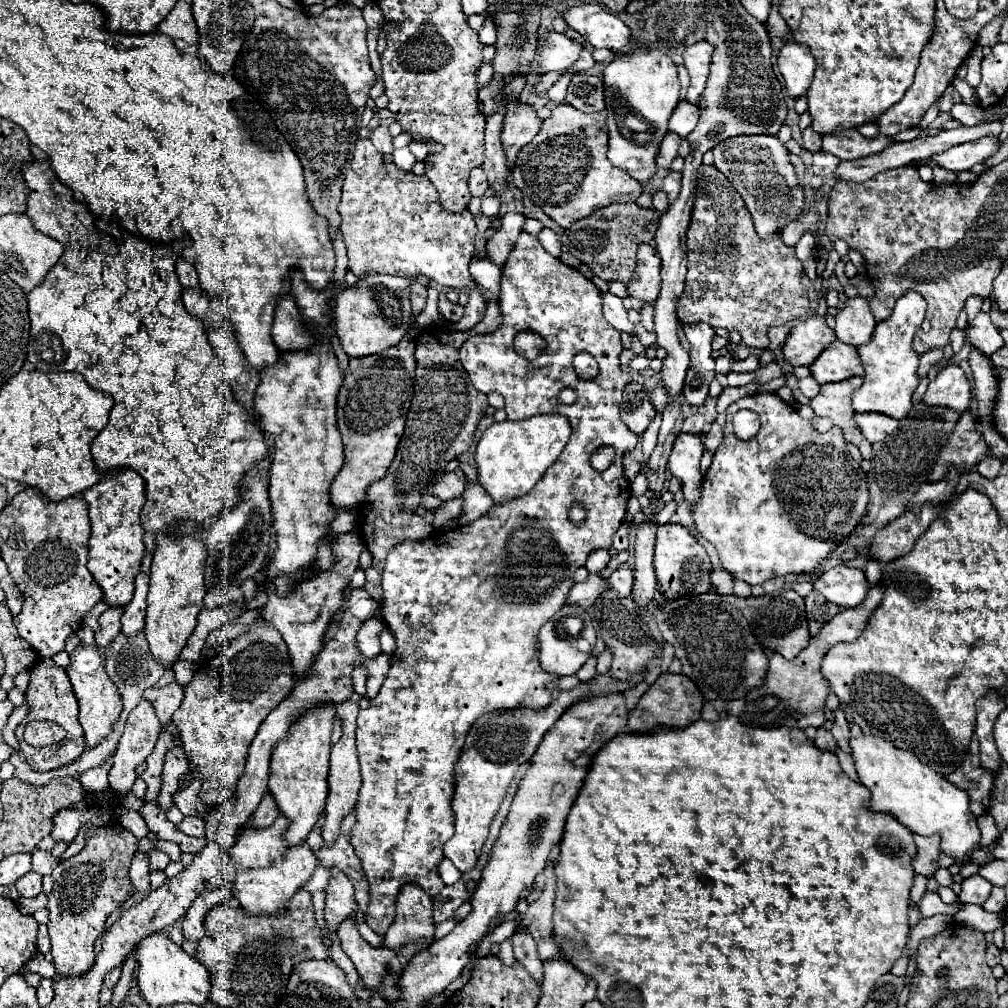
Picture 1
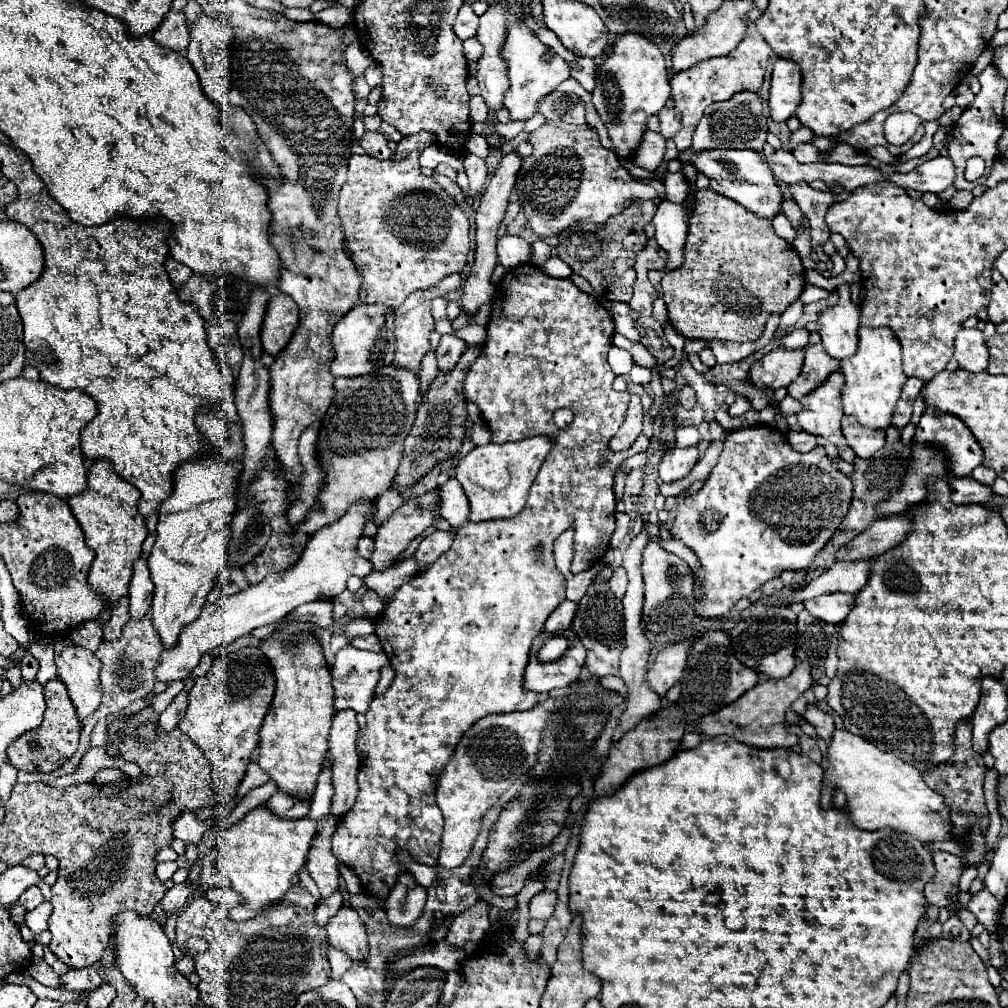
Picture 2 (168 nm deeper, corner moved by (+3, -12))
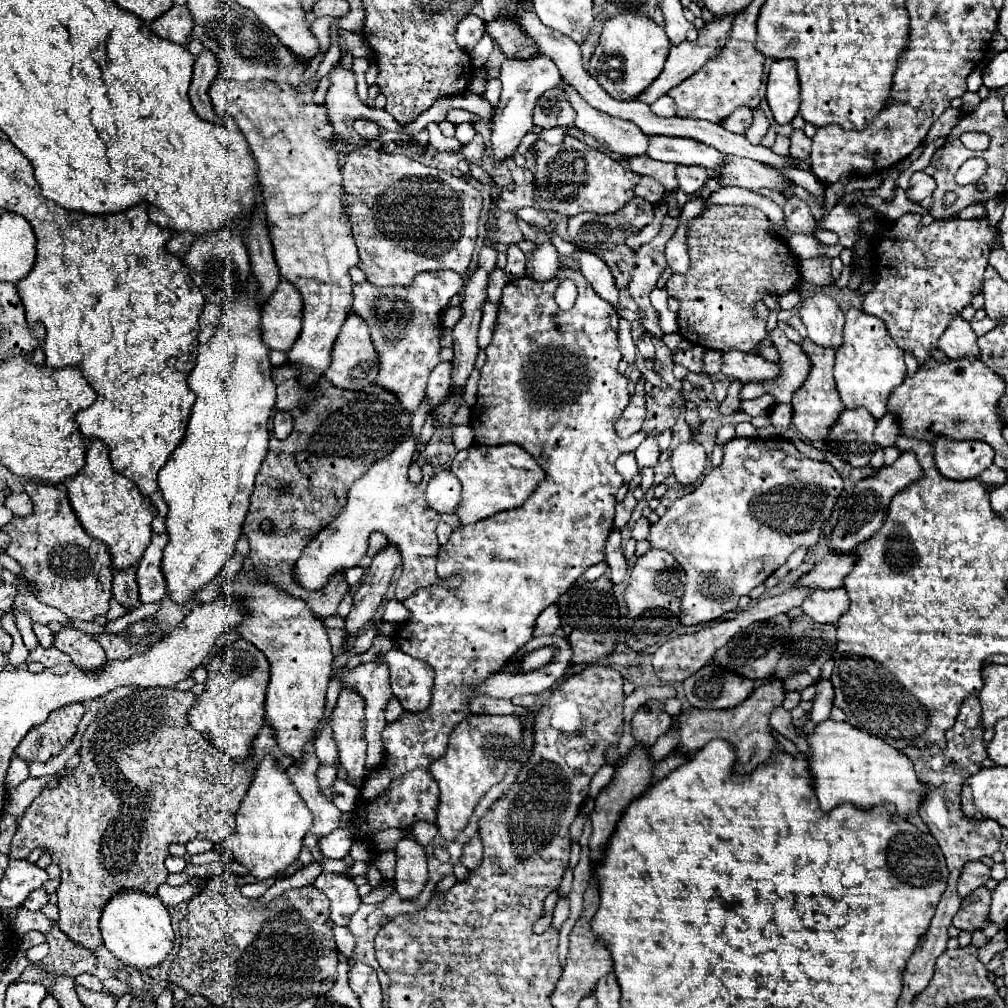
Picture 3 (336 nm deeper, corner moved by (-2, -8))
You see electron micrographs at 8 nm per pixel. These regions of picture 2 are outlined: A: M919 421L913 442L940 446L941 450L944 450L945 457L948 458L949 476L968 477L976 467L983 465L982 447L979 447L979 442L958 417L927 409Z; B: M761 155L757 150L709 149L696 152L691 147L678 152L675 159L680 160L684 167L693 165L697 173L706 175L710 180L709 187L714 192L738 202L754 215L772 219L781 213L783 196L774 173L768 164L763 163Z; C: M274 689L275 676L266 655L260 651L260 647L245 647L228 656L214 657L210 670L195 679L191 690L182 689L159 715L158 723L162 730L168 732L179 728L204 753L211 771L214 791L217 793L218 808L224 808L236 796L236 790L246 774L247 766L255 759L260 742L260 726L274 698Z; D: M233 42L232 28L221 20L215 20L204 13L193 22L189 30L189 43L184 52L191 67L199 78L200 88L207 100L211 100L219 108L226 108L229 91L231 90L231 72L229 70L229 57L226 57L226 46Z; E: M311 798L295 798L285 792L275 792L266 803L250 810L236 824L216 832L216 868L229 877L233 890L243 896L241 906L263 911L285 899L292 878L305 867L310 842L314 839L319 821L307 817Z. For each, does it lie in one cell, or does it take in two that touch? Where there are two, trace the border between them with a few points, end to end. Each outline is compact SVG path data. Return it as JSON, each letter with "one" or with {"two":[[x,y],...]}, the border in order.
{"A":"one","B":"one","C":{"two":[[189,690],[187,705],[177,726]]},"D":"one","E":{"two":[[265,803],[271,811],[282,817],[293,819],[306,817]]}}

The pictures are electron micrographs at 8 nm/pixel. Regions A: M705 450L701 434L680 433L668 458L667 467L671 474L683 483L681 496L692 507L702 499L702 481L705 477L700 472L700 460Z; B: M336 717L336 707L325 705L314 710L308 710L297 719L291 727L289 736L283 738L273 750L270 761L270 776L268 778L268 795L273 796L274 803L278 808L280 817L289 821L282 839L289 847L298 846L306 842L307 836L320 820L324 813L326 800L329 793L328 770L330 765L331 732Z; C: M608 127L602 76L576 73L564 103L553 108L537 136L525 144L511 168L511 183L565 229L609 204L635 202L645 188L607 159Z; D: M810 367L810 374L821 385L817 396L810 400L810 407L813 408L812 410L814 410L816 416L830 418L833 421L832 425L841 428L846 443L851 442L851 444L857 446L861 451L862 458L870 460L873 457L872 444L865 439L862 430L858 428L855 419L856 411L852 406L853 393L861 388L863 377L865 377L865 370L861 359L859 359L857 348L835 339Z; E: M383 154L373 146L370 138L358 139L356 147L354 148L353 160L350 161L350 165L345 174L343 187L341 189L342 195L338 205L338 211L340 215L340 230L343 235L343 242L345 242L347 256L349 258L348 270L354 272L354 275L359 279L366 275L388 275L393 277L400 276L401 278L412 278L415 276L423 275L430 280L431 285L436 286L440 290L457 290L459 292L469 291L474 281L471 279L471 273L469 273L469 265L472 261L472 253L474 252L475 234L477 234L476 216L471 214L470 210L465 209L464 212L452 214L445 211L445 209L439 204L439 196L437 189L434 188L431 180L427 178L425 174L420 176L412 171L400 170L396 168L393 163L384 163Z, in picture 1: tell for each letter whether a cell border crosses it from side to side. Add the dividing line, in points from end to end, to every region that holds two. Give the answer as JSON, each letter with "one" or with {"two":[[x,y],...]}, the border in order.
{"A":"one","B":"one","C":{"two":[[564,103],[573,105],[584,112],[605,111]]},"D":{"two":[[862,377],[855,375],[839,381],[825,382],[821,385]]},"E":"one"}

